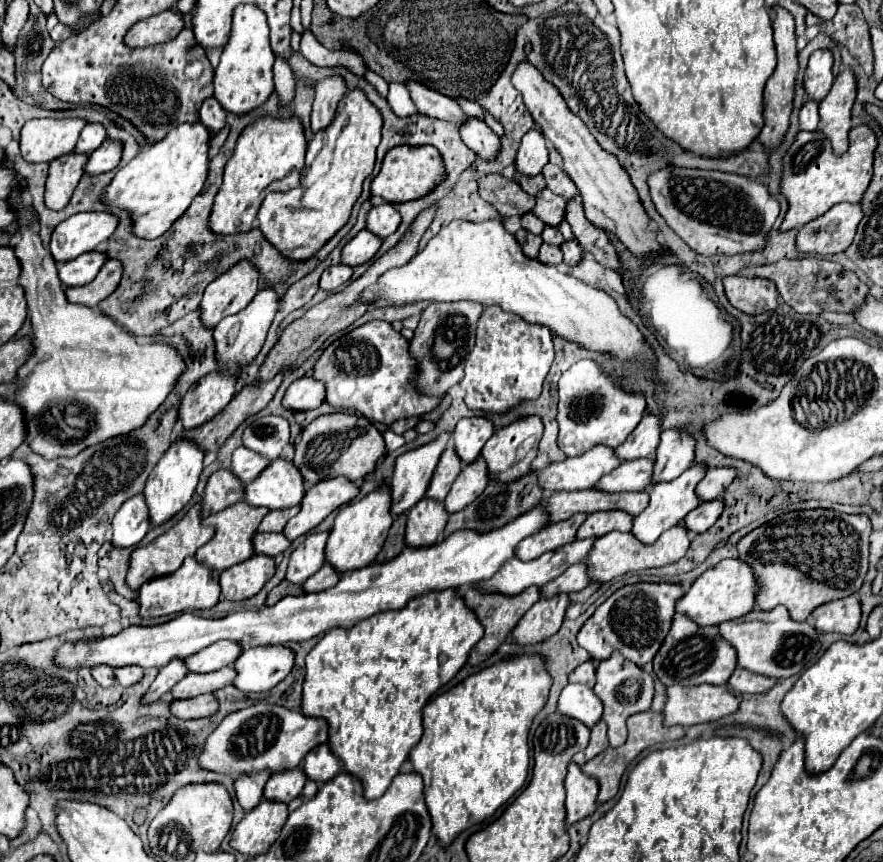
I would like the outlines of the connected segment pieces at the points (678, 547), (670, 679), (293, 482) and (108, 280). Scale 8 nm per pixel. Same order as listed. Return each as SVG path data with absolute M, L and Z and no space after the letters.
M677 525L669 531L665 531L653 545L639 543L631 533L613 531L611 535L603 535L593 543L593 547L585 559L585 565L587 565L587 573L589 573L591 581L607 583L629 571L641 571L641 569L649 569L649 567L663 567L663 565L675 563L687 553L687 549L689 549L689 533L683 525Z
M675 613L673 627L665 637L659 653L653 659L653 669L659 681L667 687L671 685L723 685L737 667L735 649L719 635L717 627L699 627L687 615Z
M275 459L255 481L245 485L245 501L255 507L285 509L299 505L303 495L303 475L285 459Z
M109 259L91 283L87 283L83 287L67 287L65 297L71 303L97 307L99 301L103 301L117 289L119 281L121 281L121 263L115 259Z

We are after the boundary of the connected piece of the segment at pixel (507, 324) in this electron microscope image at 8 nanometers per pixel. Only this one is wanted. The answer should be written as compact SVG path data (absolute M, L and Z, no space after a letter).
M501 307L483 311L477 327L477 341L465 361L461 389L471 411L507 413L521 401L535 401L541 395L543 379L553 363L553 339L547 327L523 323L519 315L505 313Z

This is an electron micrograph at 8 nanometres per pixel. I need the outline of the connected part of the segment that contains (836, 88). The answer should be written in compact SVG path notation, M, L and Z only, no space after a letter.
M851 69L839 73L833 81L829 95L819 105L821 131L831 139L835 153L845 153L849 145L851 129L851 109L857 95L857 77Z

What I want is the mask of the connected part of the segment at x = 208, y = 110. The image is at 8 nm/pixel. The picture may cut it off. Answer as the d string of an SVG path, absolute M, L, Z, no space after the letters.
M213 97L205 99L199 115L201 115L201 123L211 131L211 135L217 135L225 127L225 111L221 109L219 103L215 103Z

